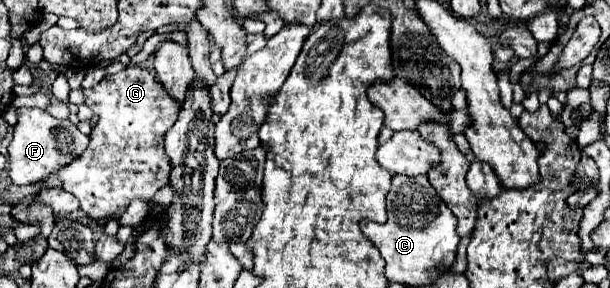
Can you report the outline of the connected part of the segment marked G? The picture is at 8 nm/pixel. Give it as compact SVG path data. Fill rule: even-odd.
M130 65L116 75L106 75L96 87L84 89L84 97L84 103L98 117L98 123L90 133L86 153L74 159L74 163L60 167L52 177L58 177L62 181L62 189L70 191L80 201L80 209L94 221L108 221L112 217L120 217L134 197L142 197L150 205L154 193L170 181L170 159L166 159L162 139L166 131L174 125L182 103L178 103L162 87L162 83L154 79L154 75L148 69Z

